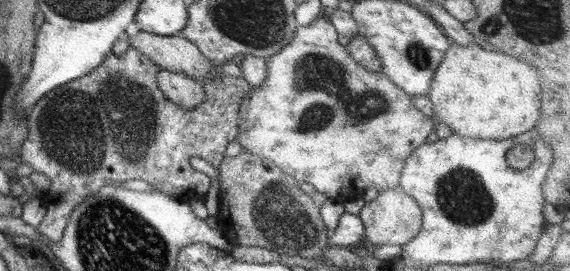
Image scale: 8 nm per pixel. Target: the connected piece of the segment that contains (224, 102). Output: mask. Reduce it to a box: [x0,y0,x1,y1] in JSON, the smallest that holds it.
[20,47,253,241]

